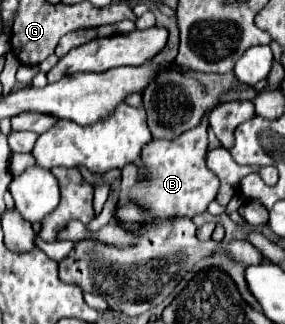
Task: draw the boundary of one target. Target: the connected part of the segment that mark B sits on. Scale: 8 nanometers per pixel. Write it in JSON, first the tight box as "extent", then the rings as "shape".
{"extent":[120,108,220,218],"shape":[[[212,108],[208,110],[204,118],[202,118],[202,122],[197,127],[182,133],[182,135],[174,138],[173,140],[153,139],[150,144],[146,144],[146,146],[144,146],[144,150],[142,150],[142,166],[146,166],[146,174],[140,174],[138,166],[124,166],[124,168],[122,168],[120,206],[124,206],[124,204],[136,204],[136,206],[142,210],[142,216],[146,216],[146,218],[172,218],[172,216],[188,216],[188,218],[192,218],[192,216],[196,216],[196,214],[202,214],[202,212],[206,212],[208,204],[210,204],[210,202],[216,198],[216,194],[218,194],[218,188],[220,188],[220,180],[218,180],[218,176],[216,176],[214,172],[210,172],[206,165],[206,154],[208,150],[208,114],[211,110]]]}

